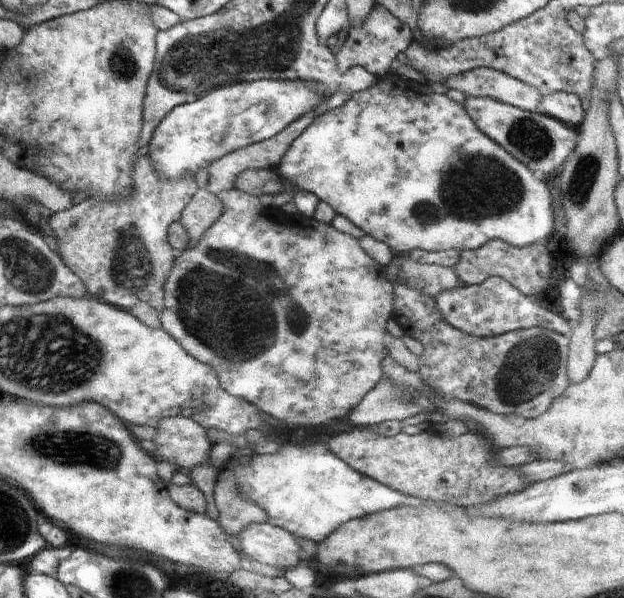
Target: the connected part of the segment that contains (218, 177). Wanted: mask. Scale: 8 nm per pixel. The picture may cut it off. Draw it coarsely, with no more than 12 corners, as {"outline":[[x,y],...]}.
{"outline":[[312,113],[276,137],[248,144],[208,166],[205,188],[234,188],[245,170],[275,170]]}

